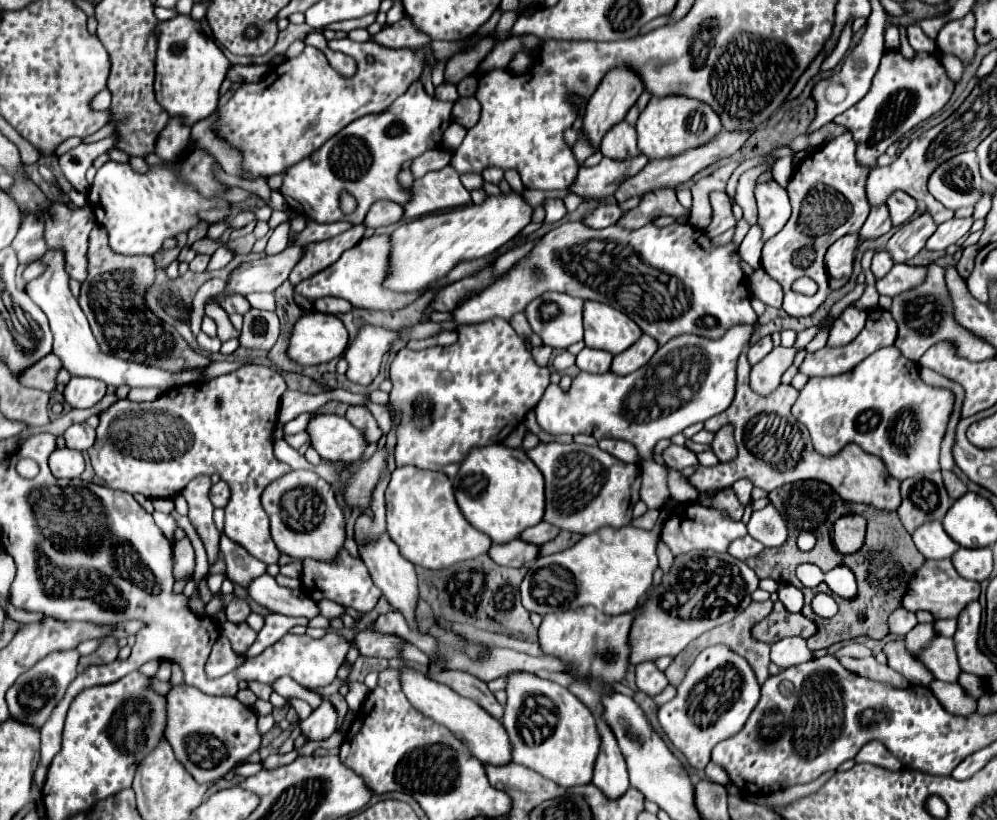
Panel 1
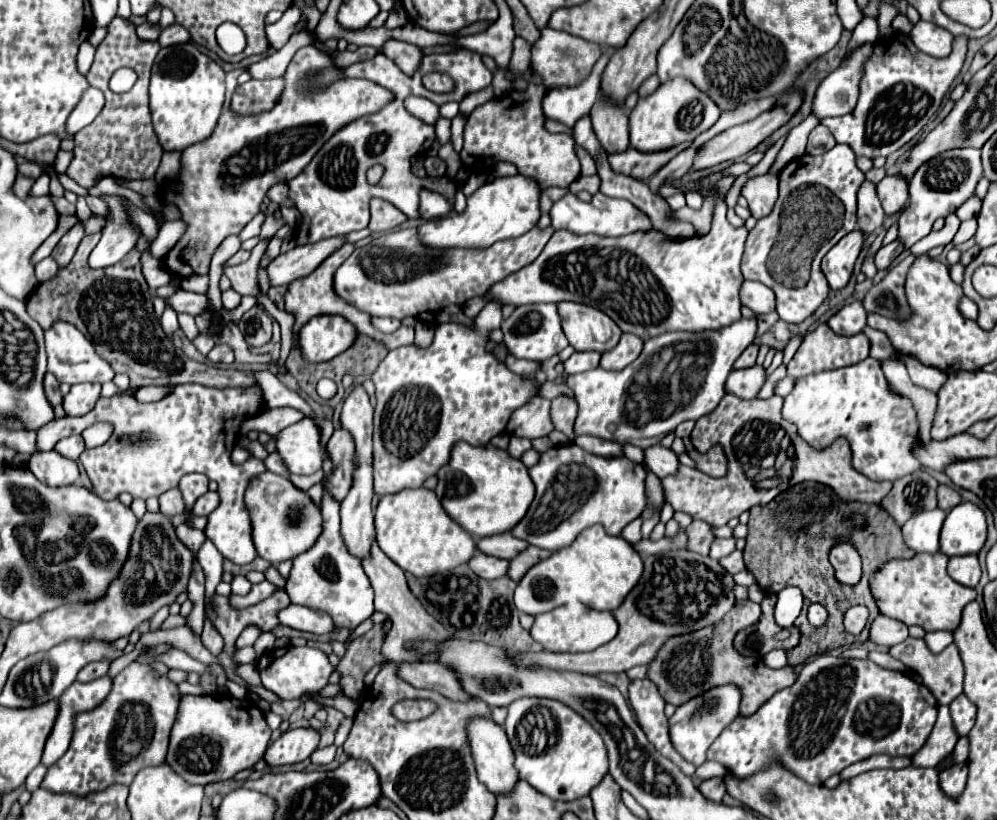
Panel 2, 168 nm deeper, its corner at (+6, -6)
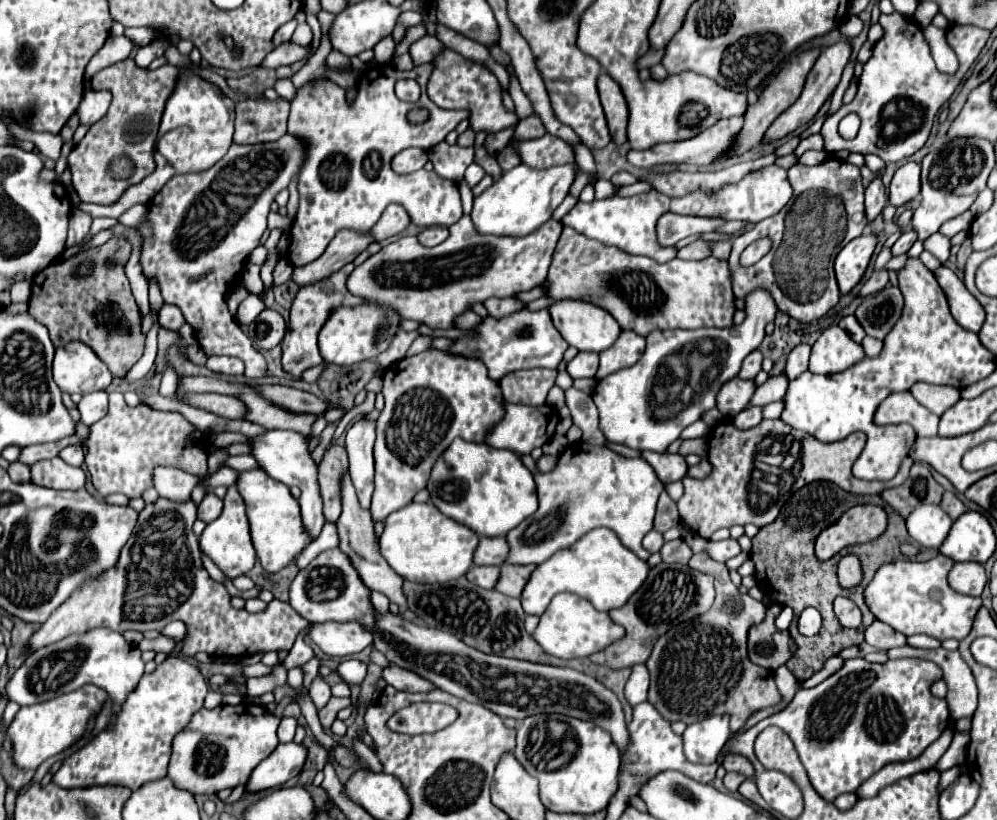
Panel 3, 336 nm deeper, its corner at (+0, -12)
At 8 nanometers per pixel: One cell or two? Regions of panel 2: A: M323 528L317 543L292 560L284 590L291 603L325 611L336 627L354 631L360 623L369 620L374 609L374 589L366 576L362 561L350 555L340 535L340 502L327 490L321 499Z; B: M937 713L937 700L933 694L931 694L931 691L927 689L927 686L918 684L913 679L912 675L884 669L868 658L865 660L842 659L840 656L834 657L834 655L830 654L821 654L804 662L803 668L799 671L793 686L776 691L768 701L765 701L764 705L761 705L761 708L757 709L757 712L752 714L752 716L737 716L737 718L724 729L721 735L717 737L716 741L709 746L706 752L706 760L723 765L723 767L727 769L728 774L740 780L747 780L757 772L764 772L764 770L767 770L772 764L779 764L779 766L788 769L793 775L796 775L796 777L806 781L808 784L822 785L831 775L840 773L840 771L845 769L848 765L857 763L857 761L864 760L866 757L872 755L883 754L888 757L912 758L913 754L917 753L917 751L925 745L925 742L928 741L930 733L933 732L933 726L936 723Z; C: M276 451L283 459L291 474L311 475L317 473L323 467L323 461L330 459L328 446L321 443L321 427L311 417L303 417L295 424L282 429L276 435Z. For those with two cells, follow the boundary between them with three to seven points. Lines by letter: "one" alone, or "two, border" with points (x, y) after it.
A: one
B: one
C: one

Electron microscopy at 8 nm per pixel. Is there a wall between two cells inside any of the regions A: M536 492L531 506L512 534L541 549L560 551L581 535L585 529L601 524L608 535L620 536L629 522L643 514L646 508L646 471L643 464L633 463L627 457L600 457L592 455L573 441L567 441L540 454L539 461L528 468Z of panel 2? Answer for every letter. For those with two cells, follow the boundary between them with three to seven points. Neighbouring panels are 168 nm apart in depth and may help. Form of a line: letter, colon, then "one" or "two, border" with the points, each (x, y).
A: one

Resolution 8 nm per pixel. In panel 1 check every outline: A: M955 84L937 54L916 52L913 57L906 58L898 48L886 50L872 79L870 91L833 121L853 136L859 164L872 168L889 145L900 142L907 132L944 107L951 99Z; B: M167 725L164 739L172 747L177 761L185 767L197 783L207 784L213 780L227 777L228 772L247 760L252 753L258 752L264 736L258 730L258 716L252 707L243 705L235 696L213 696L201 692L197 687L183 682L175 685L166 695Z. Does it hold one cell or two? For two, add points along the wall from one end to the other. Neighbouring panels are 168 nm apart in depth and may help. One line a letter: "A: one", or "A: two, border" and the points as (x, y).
A: one
B: one

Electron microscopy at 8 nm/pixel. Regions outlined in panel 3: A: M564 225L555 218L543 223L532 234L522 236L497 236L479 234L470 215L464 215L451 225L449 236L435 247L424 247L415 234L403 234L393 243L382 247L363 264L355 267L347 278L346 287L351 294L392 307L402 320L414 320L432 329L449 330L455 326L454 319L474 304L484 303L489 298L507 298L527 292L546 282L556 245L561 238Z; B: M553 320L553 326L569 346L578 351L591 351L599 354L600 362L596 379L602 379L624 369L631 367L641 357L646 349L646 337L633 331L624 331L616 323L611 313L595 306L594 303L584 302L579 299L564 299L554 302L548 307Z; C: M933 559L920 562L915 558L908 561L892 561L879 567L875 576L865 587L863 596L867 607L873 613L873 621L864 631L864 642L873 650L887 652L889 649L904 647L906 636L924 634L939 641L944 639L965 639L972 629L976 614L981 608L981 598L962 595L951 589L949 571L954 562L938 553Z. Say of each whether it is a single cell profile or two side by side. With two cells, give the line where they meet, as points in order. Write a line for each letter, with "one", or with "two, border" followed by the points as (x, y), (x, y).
A: one
B: two, border (622, 330), (607, 348), (598, 353)
C: two, border (876, 620), (882, 620), (906, 635)

